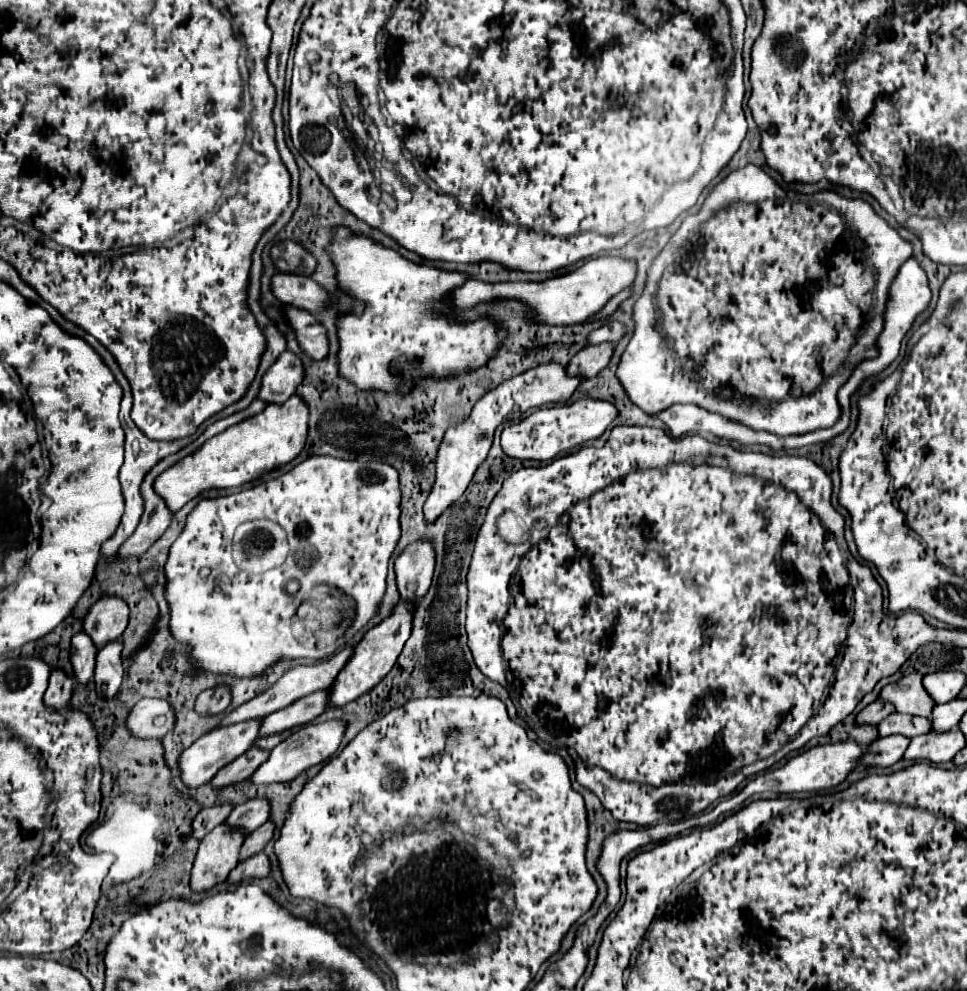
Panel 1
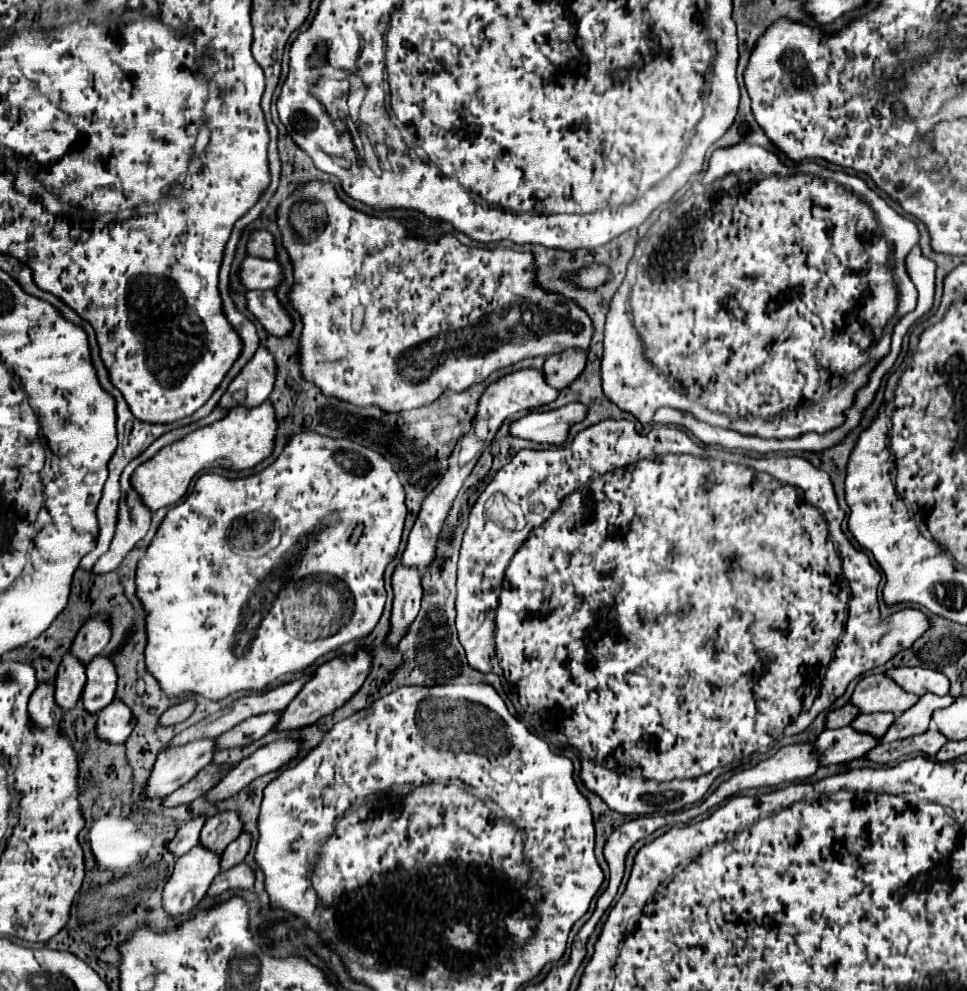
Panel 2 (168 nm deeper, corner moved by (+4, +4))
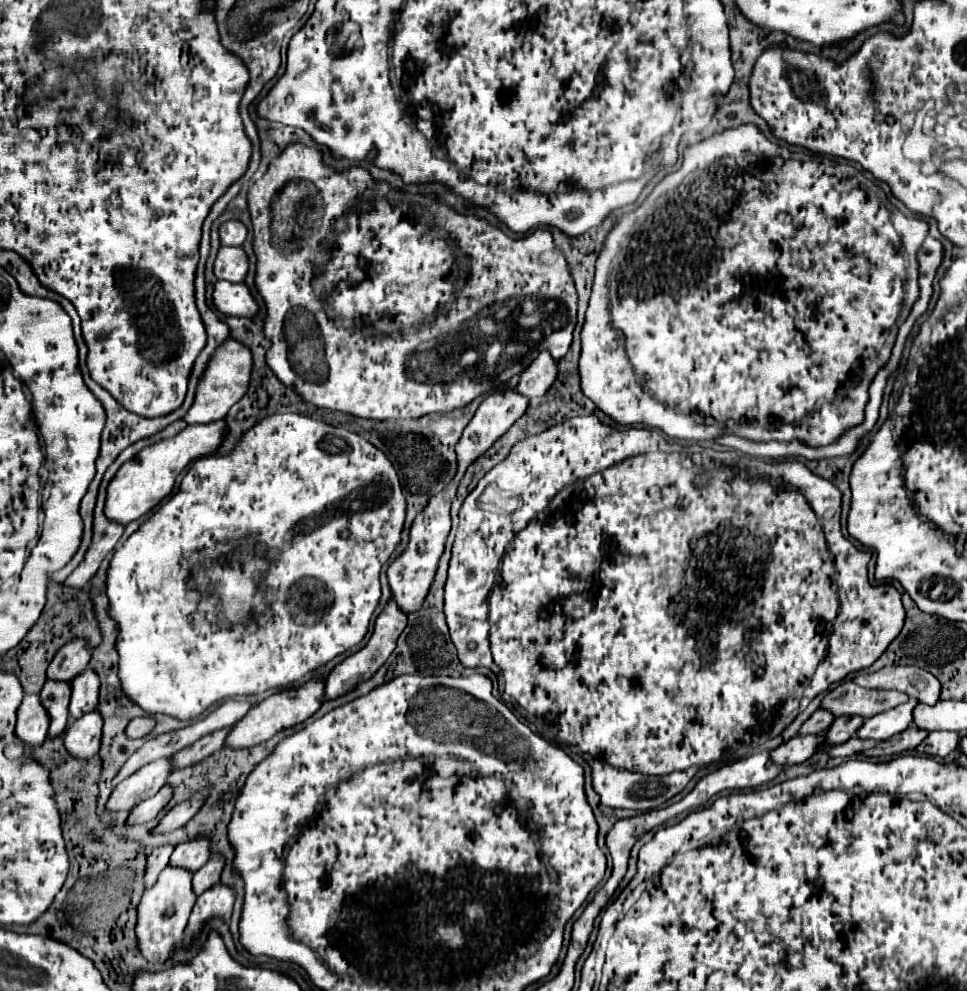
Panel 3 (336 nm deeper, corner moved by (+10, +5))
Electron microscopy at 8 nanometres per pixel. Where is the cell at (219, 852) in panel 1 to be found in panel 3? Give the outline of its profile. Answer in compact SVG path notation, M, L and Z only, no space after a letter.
M166 866L162 874L158 876L156 884L148 888L142 896L142 902L138 906L138 924L136 924L136 936L140 944L140 952L150 962L164 962L170 958L174 944L182 938L184 928L188 924L188 916L192 912L192 906L196 902L196 894L192 890L192 872L178 866Z

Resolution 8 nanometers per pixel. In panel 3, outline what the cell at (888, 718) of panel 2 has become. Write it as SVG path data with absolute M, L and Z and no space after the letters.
M838 716L826 732L826 746L848 742L862 724L864 724L864 718L860 716Z

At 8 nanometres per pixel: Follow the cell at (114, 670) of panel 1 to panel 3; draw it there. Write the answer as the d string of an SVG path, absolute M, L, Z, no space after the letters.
M84 670L72 680L72 700L70 700L70 716L80 718L86 712L92 712L98 706L100 694L100 678L94 670Z

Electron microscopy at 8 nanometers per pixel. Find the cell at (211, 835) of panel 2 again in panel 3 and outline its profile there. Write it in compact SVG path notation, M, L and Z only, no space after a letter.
M208 838L190 840L190 842L176 846L176 850L170 856L170 866L182 866L190 872L196 872L208 862L210 854L212 852L210 852L210 840Z

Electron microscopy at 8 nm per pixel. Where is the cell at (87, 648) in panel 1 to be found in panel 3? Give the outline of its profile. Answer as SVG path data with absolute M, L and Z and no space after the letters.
M46 680L40 696L44 708L50 714L50 736L58 736L64 732L68 722L68 704L70 704L70 682L64 680Z

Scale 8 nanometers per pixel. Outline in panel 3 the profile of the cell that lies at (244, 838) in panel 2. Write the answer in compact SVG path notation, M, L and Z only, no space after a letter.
M212 856L198 872L194 872L194 892L202 894L204 890L212 888L220 880L224 864L226 860L222 856Z

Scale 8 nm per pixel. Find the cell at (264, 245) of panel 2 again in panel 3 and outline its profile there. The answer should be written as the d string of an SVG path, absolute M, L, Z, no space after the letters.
M230 220L220 226L220 240L224 246L242 246L246 242L248 230L240 220Z

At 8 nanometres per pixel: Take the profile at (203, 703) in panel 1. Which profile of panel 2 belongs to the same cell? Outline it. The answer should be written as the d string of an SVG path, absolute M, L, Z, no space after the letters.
M182 701L178 705L172 705L168 711L164 711L158 719L158 723L162 725L178 725L182 721L186 721L186 717L190 717L194 709L194 701Z

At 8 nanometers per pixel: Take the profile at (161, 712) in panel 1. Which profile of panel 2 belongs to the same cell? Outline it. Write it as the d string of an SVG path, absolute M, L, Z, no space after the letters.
M114 699L108 707L98 713L96 719L96 735L108 743L124 743L132 733L132 711L120 701Z

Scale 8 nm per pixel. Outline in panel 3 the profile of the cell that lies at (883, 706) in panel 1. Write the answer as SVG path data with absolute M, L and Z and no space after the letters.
M826 708L822 710L816 710L804 724L802 724L802 728L800 728L800 734L804 736L804 734L820 734L820 732L826 732L830 726L832 726L832 722L834 722L834 714L832 712L828 712Z

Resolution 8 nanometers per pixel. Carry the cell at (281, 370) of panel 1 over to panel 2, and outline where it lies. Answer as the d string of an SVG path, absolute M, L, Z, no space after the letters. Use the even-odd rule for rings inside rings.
M264 347L256 349L252 361L248 361L248 365L244 365L244 369L228 385L228 389L222 395L218 407L232 409L236 405L254 407L254 405L264 403L274 389L274 375L276 375L274 357ZM236 391L244 391L244 401L242 403L238 403L232 397Z

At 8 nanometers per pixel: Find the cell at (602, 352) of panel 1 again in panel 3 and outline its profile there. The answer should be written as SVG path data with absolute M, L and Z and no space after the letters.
M542 352L522 374L516 390L526 398L546 394L558 378L558 360L550 352Z

